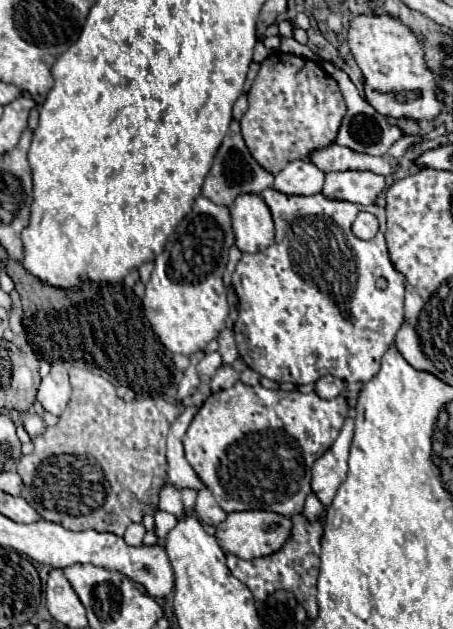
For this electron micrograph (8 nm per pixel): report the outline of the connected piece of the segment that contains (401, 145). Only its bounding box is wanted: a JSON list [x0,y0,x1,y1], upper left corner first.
[389,138,421,158]

